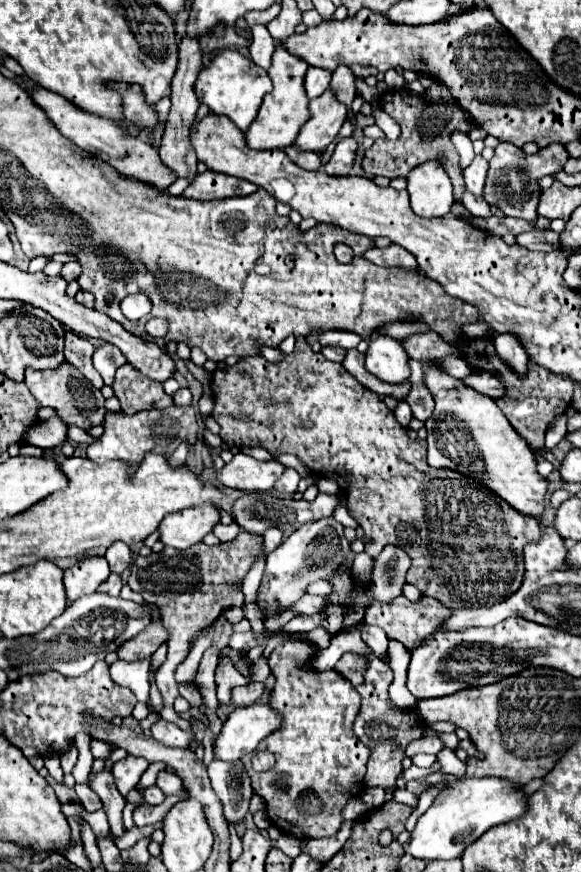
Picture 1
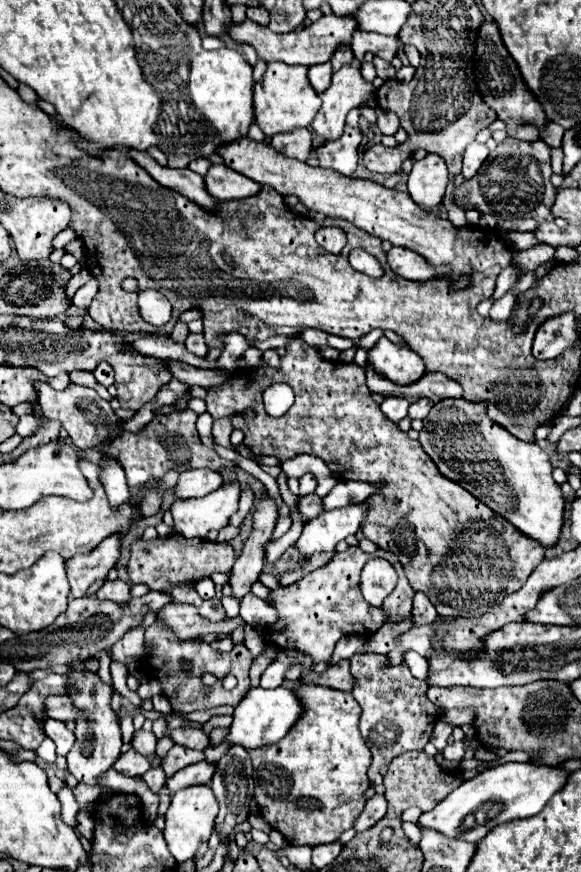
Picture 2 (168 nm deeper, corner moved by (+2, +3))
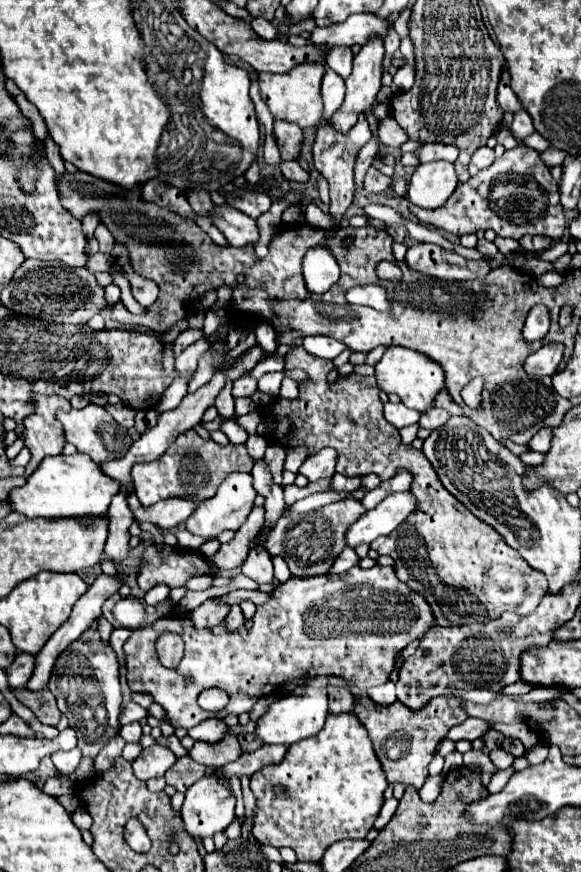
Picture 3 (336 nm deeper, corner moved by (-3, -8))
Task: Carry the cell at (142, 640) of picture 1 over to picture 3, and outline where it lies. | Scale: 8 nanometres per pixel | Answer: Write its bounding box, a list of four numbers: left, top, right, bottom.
[189,599,231,627]

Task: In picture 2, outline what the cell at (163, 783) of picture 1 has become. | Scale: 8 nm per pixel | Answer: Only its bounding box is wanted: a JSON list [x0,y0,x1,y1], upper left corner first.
[132,730,162,768]

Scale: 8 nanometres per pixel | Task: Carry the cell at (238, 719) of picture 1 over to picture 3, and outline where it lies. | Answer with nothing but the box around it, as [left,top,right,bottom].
[257,685,329,745]

